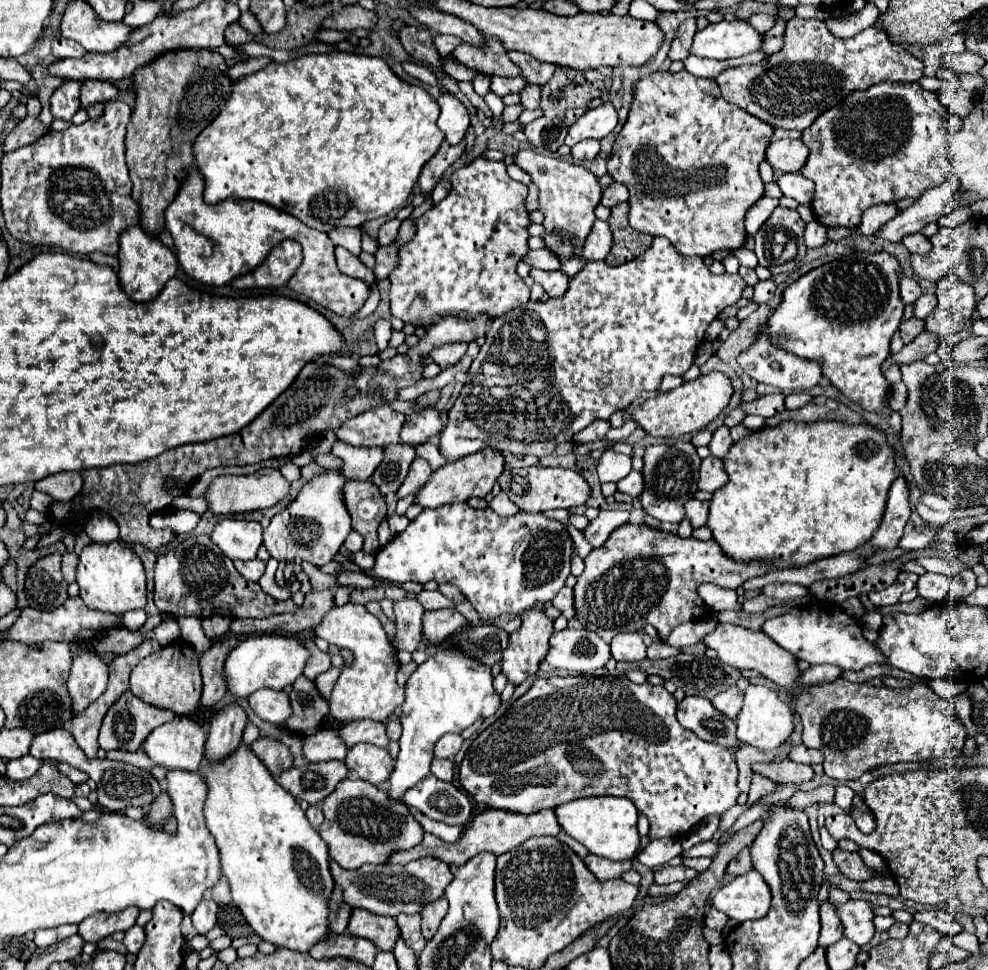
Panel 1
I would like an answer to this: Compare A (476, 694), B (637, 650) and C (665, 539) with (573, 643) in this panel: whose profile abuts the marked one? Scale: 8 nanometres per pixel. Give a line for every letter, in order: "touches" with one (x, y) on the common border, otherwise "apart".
A: apart
B: touches (610, 650)
C: touches (597, 633)

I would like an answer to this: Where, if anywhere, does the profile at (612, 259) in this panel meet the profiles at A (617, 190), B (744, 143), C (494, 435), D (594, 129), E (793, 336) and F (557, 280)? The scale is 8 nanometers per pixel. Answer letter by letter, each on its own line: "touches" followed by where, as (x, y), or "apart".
A: touches (619, 203)
B: touches (632, 227)
C: touches (629, 260)
D: apart
E: apart
F: apart

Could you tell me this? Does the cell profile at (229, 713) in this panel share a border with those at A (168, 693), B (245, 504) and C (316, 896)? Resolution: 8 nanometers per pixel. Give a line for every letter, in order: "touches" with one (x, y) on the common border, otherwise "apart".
A: apart
B: apart
C: touches (225, 756)

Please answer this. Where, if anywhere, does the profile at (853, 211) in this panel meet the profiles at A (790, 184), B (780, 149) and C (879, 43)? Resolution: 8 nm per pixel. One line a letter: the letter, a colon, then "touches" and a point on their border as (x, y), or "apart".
A: touches (812, 182)
B: touches (808, 153)
C: touches (855, 93)

